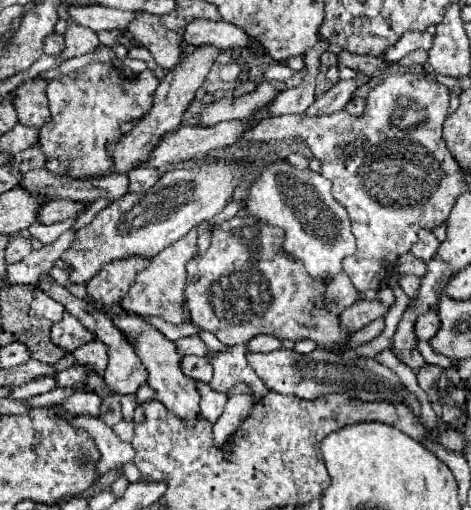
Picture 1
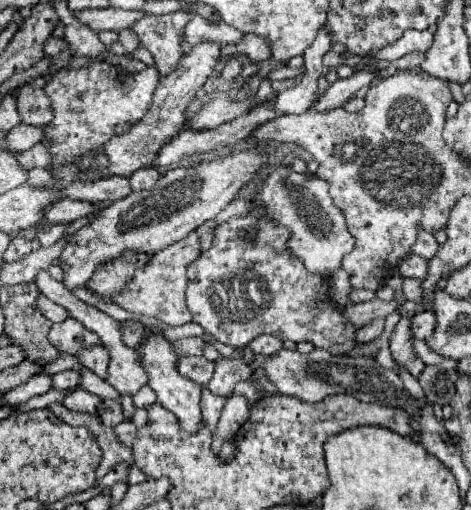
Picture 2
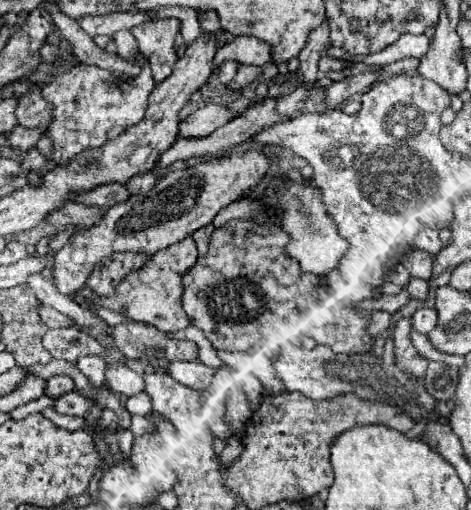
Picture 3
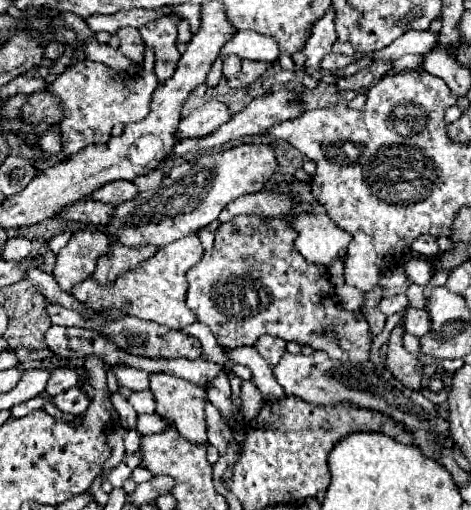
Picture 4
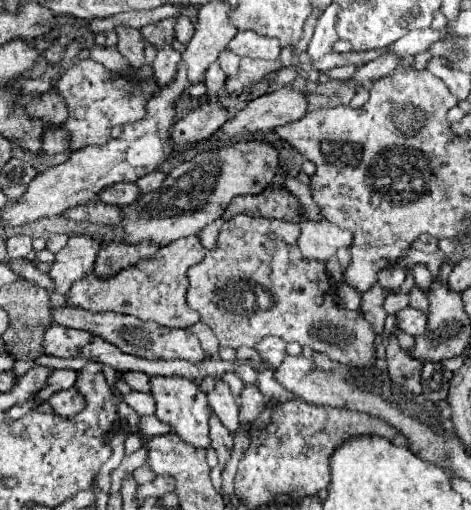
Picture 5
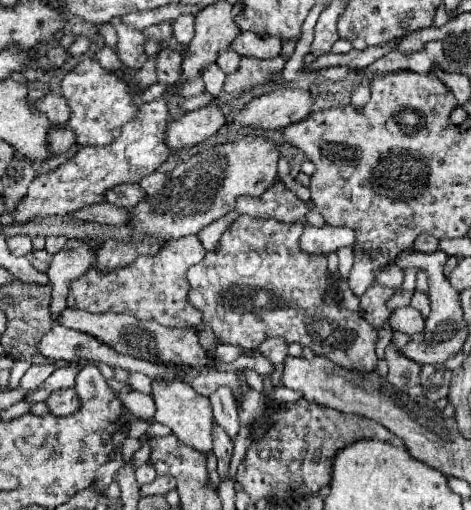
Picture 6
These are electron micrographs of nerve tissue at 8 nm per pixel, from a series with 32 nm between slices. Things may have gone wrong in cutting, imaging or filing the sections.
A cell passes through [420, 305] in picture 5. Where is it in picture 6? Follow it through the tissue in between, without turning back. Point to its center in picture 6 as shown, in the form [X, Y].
[419, 300]

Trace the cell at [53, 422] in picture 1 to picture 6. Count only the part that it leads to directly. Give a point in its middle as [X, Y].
[54, 457]

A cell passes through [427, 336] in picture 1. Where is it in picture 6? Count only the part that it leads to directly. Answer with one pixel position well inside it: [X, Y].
[407, 320]

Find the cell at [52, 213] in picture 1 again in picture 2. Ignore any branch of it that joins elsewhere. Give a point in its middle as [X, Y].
[66, 210]

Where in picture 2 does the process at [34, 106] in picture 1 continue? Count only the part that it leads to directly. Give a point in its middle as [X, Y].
[35, 109]

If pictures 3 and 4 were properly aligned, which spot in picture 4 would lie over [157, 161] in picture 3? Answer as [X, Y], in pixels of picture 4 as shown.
[161, 157]

